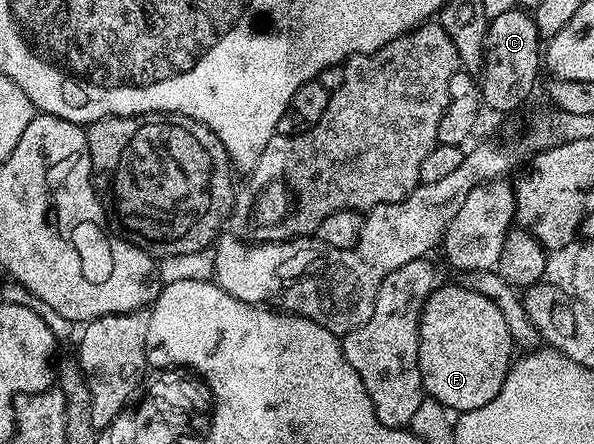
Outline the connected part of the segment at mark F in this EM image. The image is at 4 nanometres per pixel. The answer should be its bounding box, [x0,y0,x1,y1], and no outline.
[419,286,513,412]

